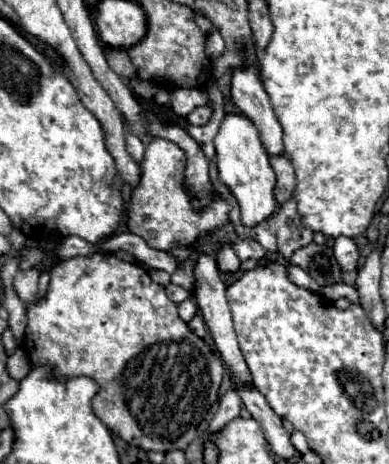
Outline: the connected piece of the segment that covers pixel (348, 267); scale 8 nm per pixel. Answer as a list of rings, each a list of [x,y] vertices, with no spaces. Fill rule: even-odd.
[[[337,237],[333,245],[333,253],[341,265],[343,271],[355,271],[359,261],[359,249],[349,237]]]

